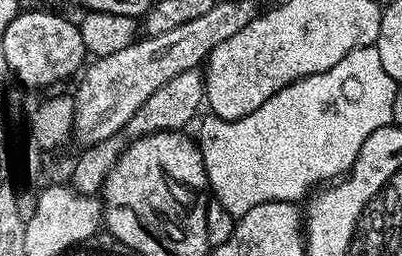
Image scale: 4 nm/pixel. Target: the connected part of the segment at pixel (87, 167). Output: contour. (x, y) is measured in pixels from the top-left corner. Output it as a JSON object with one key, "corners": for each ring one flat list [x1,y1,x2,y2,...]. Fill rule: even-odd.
{"corners":[[197,68,183,72,175,76,169,83,162,85,157,92,145,100,141,108,133,114,124,129,109,136,106,140,99,141,96,145,86,147,78,158,70,183,72,189,79,194,98,195,102,191,102,185,108,178,109,172,116,166,117,160,122,156,129,143,143,138,145,135,156,134,158,131,171,131,184,129,197,114,200,106,204,105,206,97,206,79,204,73]]}

